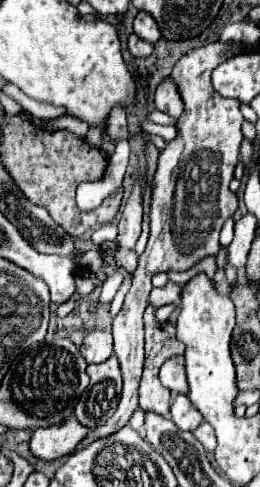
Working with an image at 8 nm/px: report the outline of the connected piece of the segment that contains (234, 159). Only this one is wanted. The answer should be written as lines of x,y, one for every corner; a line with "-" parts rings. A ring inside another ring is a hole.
213,42
201,48
193,48
175,64
171,72
177,88
181,88
185,110
177,120
177,138
159,152
157,172
151,190
149,242
145,252
139,256
139,268
133,272
133,284
125,296
125,304
121,312
113,318
115,356
123,374
121,402
117,406
117,412
103,426
89,432
89,436
81,442
81,446
77,446
77,450
99,436
109,436
117,432
129,422
131,414
139,406
137,390
143,368
143,312
149,304
149,292
153,288
151,276
169,270
189,270
201,258
215,256
219,250
221,226
237,212
239,198
231,192
229,182
239,162
243,118
239,112
239,102
221,96
211,84
211,72
217,66
215,60
231,58
233,54
237,54
237,50
241,50
241,46
237,46
235,42

